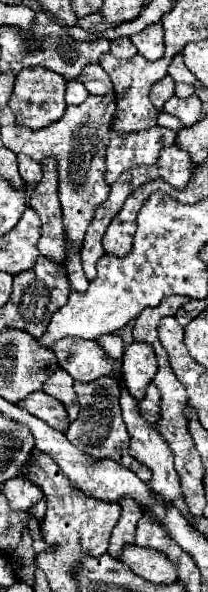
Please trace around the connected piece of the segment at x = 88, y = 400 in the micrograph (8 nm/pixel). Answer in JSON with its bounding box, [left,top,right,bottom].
[66,376,150,482]

